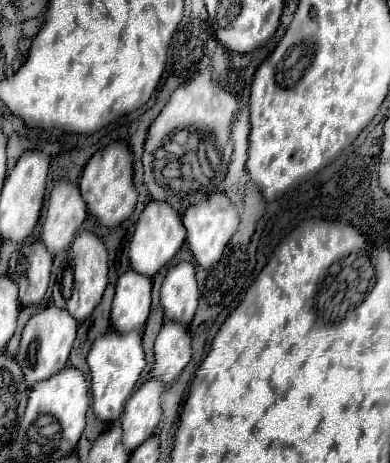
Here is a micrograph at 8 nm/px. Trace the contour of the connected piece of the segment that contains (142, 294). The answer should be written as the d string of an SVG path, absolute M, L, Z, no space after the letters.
M125 271L115 287L115 299L111 307L111 325L119 333L143 329L151 307L151 279Z

